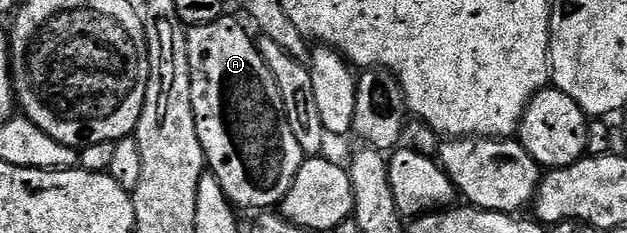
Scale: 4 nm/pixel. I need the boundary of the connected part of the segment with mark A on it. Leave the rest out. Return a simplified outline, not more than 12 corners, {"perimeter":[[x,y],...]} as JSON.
{"perimeter":[[236,19],[188,27],[206,167],[283,204],[305,156]]}

